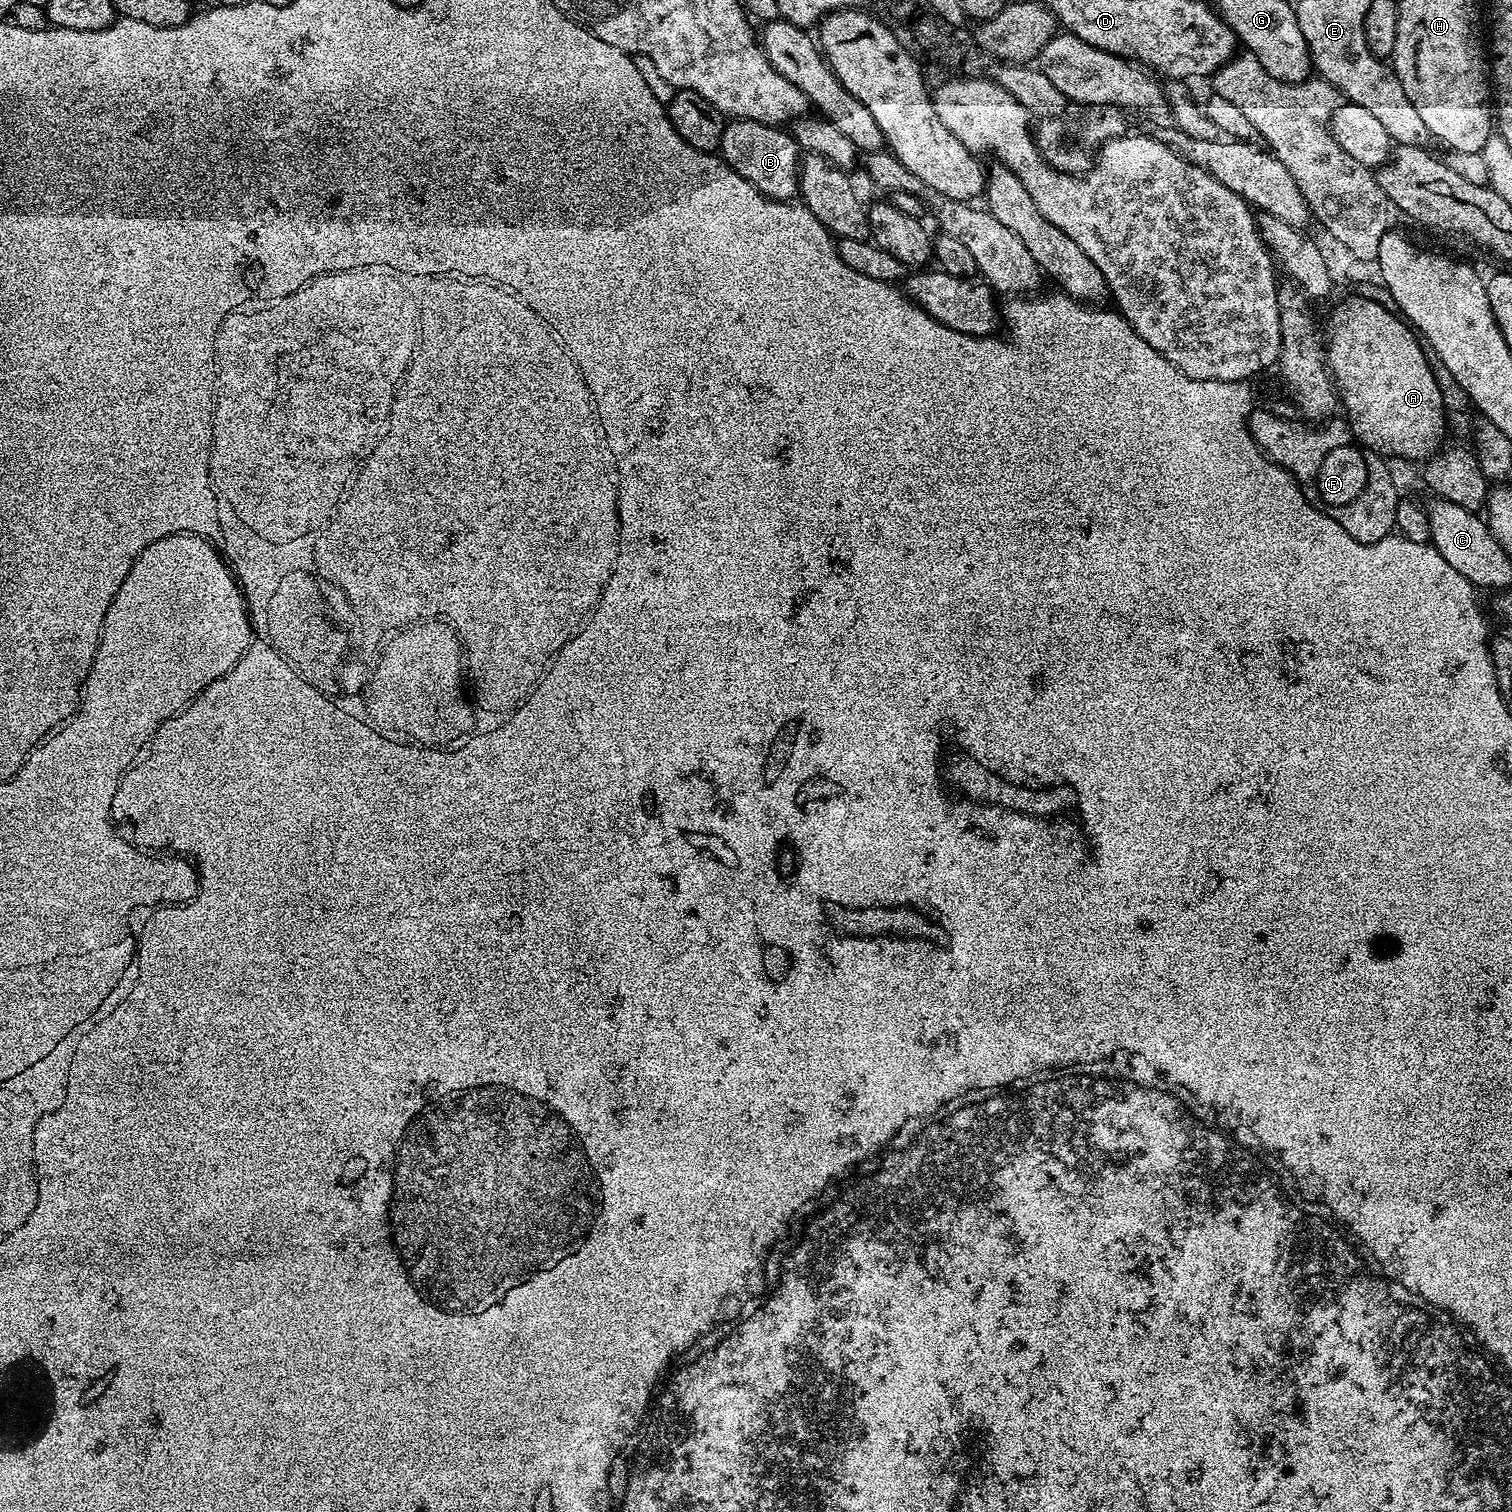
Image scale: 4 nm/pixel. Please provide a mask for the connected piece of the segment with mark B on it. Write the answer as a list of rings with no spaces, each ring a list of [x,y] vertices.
[[[729,119],[724,126],[719,155],[750,186],[767,196],[770,200],[792,200],[800,186],[800,161],[802,149],[796,145],[791,131],[774,124],[763,124],[753,120]]]

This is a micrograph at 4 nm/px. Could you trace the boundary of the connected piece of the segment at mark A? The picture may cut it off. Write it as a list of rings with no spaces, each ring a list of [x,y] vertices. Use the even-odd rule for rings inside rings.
[[[1356,296],[1338,305],[1328,320],[1328,328],[1326,324],[1328,371],[1332,374],[1339,403],[1348,411],[1346,423],[1352,430],[1355,443],[1385,458],[1401,456],[1404,460],[1423,462],[1436,455],[1444,436],[1446,411],[1443,396],[1432,373],[1429,353],[1418,336],[1417,340],[1390,309],[1364,296]]]

